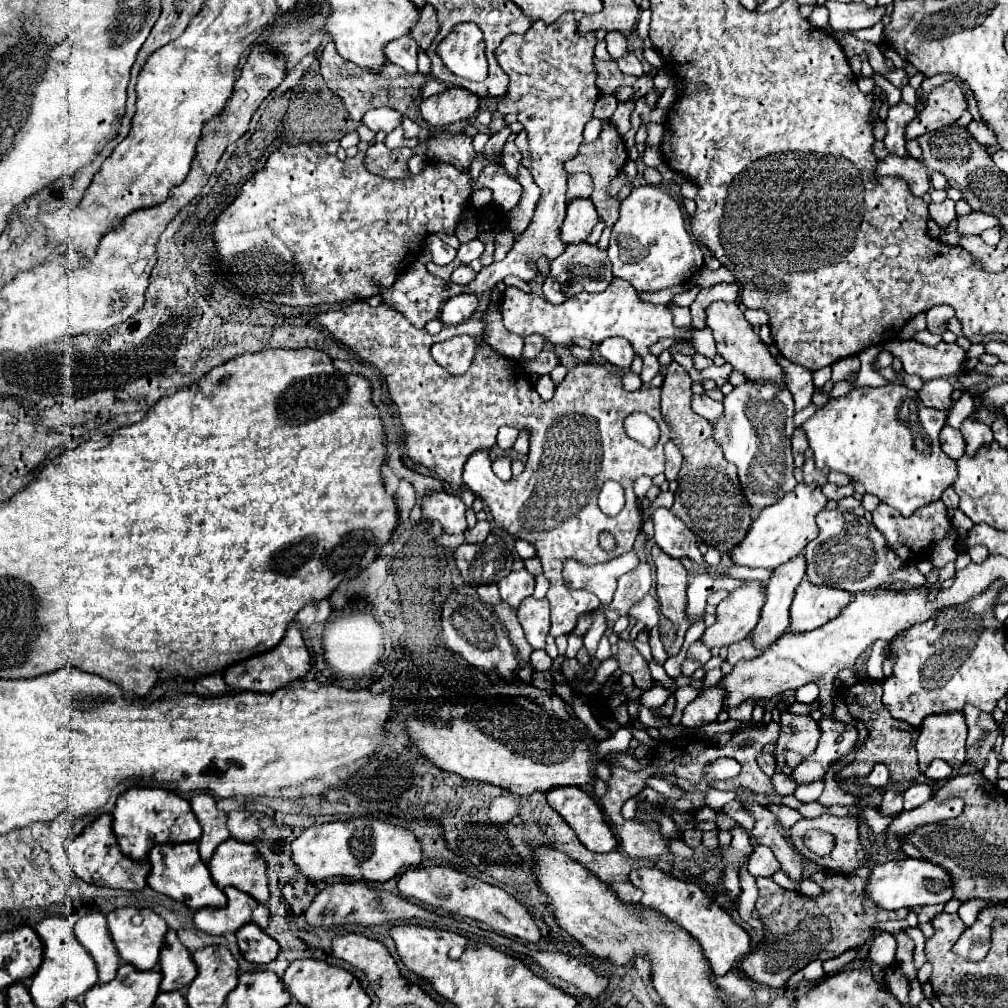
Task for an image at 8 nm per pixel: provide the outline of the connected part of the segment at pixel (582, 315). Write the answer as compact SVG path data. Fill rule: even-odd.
M614 279L602 293L578 293L562 305L552 305L538 295L524 293L516 287L508 287L502 295L502 317L504 327L510 333L516 333L520 337L538 333L558 347L570 347L574 337L586 337L592 343L602 343L608 337L624 337L644 359L644 369L640 373L644 383L648 383L660 369L658 359L648 351L650 345L654 345L660 337L674 337L680 341L690 339L690 329L674 327L672 313L666 305L652 305L640 301L634 287L630 287L630 283L622 279Z

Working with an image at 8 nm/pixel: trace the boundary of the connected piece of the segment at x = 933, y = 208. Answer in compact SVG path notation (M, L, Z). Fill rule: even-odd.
M946 199L944 203L930 203L928 209L930 209L930 217L938 225L944 225L944 227L956 217L956 213L954 213L954 201L952 199Z

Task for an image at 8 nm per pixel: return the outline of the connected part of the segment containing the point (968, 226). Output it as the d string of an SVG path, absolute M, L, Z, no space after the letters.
M974 211L966 217L958 217L958 233L960 235L980 235L984 229L996 227L998 219L994 215L982 213L982 211Z

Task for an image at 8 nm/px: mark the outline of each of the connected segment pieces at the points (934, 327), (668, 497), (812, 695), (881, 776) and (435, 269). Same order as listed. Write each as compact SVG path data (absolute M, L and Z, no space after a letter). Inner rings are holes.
M936 305L926 313L926 329L930 333L942 333L952 317L954 317L954 309L950 305Z
M670 491L661 492L660 495L650 504L648 514L651 515L654 509L664 507L670 509L674 503L674 494Z
M806 683L806 685L796 689L796 701L798 703L814 703L816 699L818 699L818 695L816 695L816 685L814 683Z
M874 763L874 769L872 773L866 777L852 777L847 780L841 781L846 785L858 784L858 785L872 785L872 787L886 787L890 781L888 777L888 769L882 765L882 763Z
M454 259L452 263L448 263L448 265L444 266L434 265L434 263L430 261L430 263L426 263L426 269L428 269L428 273L432 273L434 276L440 277L445 281L449 281L452 272L456 267L458 267L458 265L462 265L462 263L458 263L456 259Z

